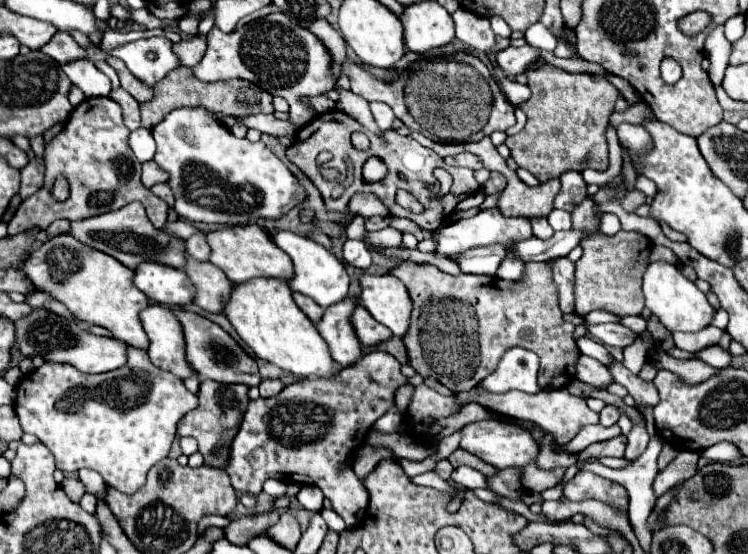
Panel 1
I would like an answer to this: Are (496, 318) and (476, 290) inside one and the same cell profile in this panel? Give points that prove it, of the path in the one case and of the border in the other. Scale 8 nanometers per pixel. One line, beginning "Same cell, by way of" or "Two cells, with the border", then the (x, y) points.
Same cell, by way of (490, 307)

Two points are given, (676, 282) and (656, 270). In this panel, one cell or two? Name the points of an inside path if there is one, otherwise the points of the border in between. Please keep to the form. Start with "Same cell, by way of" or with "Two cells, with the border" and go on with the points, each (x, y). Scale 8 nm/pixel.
Same cell, by way of (665, 275)

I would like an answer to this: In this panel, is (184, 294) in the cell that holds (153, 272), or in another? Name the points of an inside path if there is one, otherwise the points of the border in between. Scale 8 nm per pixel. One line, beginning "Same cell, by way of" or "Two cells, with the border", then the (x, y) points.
Same cell, by way of (168, 283)

